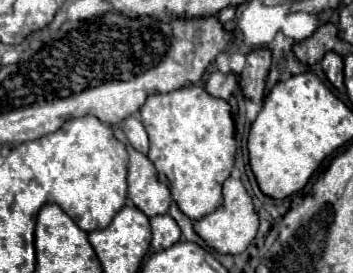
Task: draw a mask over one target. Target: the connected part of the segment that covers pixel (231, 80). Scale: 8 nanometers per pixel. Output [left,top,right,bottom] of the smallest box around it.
[205,71,237,99]

